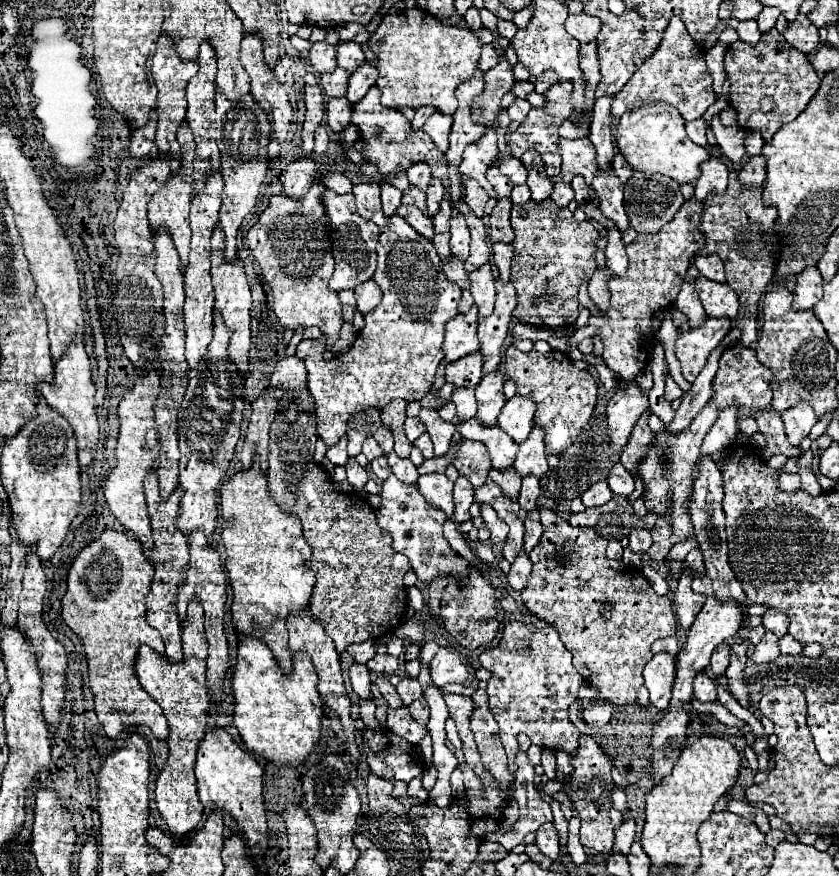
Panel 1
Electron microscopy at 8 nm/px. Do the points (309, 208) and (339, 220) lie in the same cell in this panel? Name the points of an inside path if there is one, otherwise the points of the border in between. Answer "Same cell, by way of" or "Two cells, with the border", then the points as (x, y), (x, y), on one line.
Two cells, with the border (325, 187), (319, 201), (321, 201), (323, 209), (326, 211), (327, 221), (331, 228), (331, 247), (335, 260), (335, 270), (332, 274)

